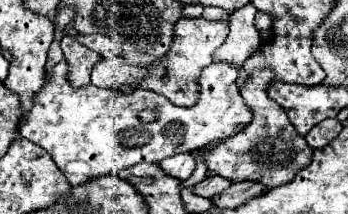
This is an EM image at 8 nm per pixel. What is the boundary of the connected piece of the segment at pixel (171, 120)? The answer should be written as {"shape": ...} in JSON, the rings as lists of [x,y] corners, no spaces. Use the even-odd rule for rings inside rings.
{"shape":[[[60,61],[48,71],[48,79],[40,87],[40,91],[34,95],[34,105],[28,111],[30,117],[26,117],[26,121],[20,127],[20,137],[46,149],[70,185],[78,185],[78,183],[98,177],[98,175],[118,175],[120,171],[124,171],[132,165],[138,165],[138,163],[160,163],[162,159],[172,157],[176,153],[198,151],[204,145],[218,141],[218,139],[232,137],[238,131],[242,131],[246,125],[250,125],[252,111],[248,109],[246,101],[242,99],[238,87],[236,87],[236,77],[238,77],[238,69],[234,65],[228,65],[228,63],[208,65],[198,78],[200,85],[198,101],[194,103],[194,107],[184,109],[184,107],[170,105],[162,95],[148,91],[148,89],[138,89],[132,95],[122,95],[114,89],[98,89],[92,85],[74,89],[66,81],[66,61]],[[142,109],[156,111],[158,121],[142,123],[138,119],[138,113]]]}

